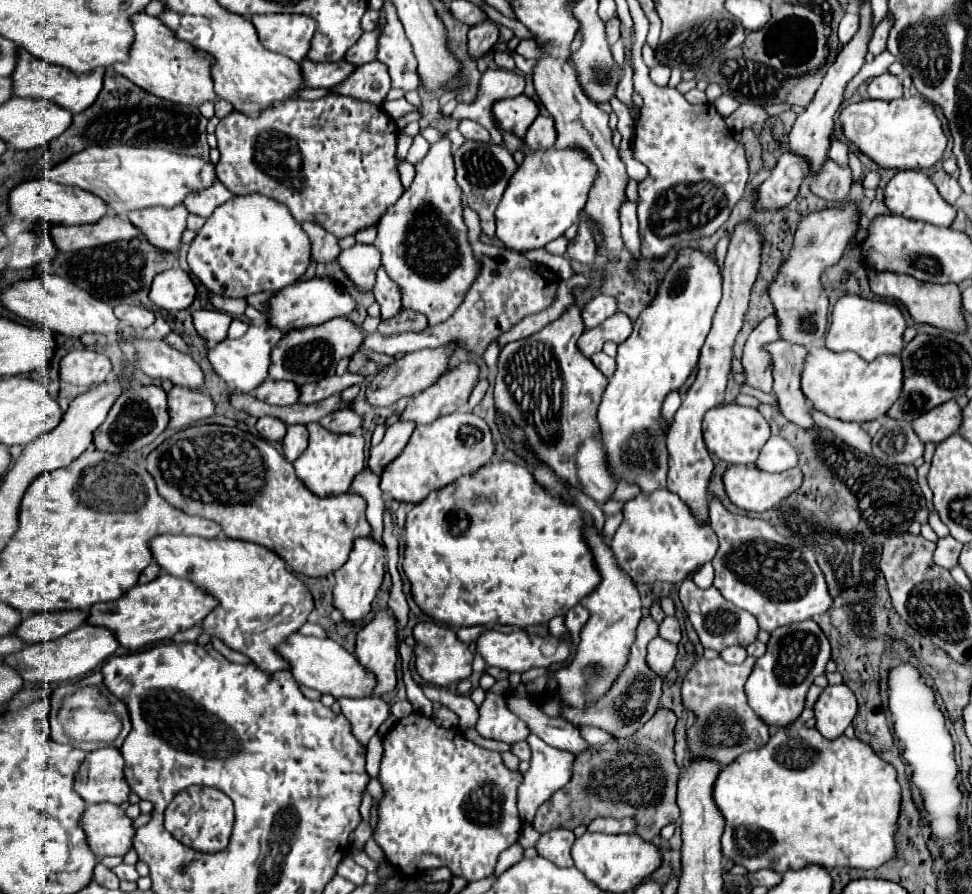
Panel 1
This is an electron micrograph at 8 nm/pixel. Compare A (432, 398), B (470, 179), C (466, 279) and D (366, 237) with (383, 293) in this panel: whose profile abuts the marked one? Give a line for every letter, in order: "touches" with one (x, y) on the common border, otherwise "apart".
A: apart
B: apart
C: touches (395, 283)
D: apart

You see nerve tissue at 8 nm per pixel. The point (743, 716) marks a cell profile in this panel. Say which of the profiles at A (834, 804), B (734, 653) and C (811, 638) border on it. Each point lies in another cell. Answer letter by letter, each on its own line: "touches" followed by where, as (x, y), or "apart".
A: touches (749, 750)
B: touches (732, 663)
C: touches (747, 699)

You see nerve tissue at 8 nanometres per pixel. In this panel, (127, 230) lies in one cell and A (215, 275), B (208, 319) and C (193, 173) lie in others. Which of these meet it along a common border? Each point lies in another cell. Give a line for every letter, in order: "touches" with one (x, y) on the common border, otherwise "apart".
A: apart
B: apart
C: touches (118, 214)

